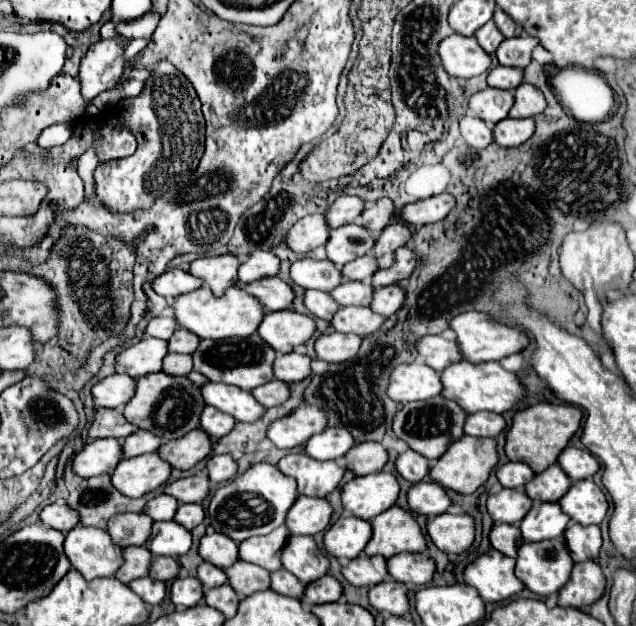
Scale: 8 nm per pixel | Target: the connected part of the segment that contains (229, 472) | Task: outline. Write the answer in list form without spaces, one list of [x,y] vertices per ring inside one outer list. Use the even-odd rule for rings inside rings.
[[[213,455],[207,461],[211,483],[225,483],[237,475],[237,463],[231,455]]]

